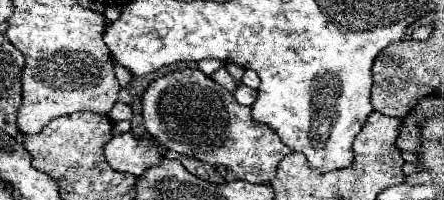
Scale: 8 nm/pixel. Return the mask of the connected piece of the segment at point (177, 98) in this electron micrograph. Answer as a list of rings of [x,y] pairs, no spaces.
[[[185,68],[185,70],[175,70],[175,72],[169,72],[169,74],[157,78],[145,90],[141,104],[143,104],[143,126],[151,136],[155,136],[165,148],[169,148],[173,152],[193,156],[211,166],[225,166],[227,168],[225,180],[229,180],[229,182],[247,180],[251,184],[269,184],[275,176],[279,162],[291,152],[277,138],[277,134],[273,134],[273,130],[269,130],[269,126],[253,124],[251,108],[241,106],[229,90],[219,86],[215,80],[211,80],[211,76],[203,74],[201,70]]]

